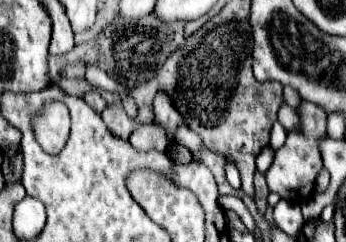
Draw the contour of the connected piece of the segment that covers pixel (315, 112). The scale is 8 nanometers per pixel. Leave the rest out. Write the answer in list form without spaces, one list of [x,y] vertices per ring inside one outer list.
[[[301,102],[299,118],[301,118],[301,124],[303,124],[301,132],[289,132],[287,134],[285,146],[275,152],[273,166],[265,174],[269,190],[277,192],[283,200],[293,200],[293,202],[305,200],[309,194],[313,194],[313,190],[315,190],[315,178],[317,178],[319,170],[323,168],[321,154],[319,154],[319,140],[327,136],[325,134],[327,114],[319,106],[313,106],[311,102]]]

